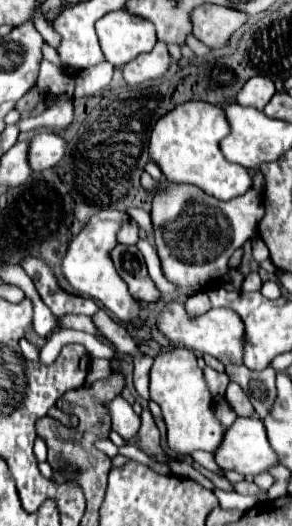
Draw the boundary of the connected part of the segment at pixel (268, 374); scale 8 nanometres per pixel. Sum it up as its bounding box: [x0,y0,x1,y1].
[225,365,275,419]

